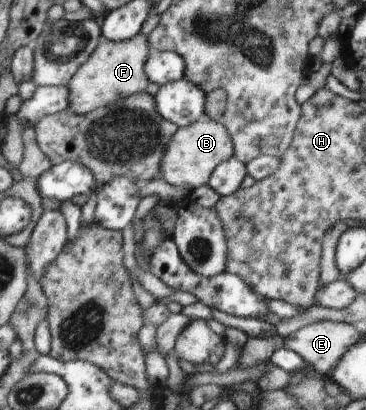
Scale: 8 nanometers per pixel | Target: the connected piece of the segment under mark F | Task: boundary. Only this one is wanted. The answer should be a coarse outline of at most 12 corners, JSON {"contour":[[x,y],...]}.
{"contour":[[145,34],[105,39],[68,83],[88,114],[149,85]]}

